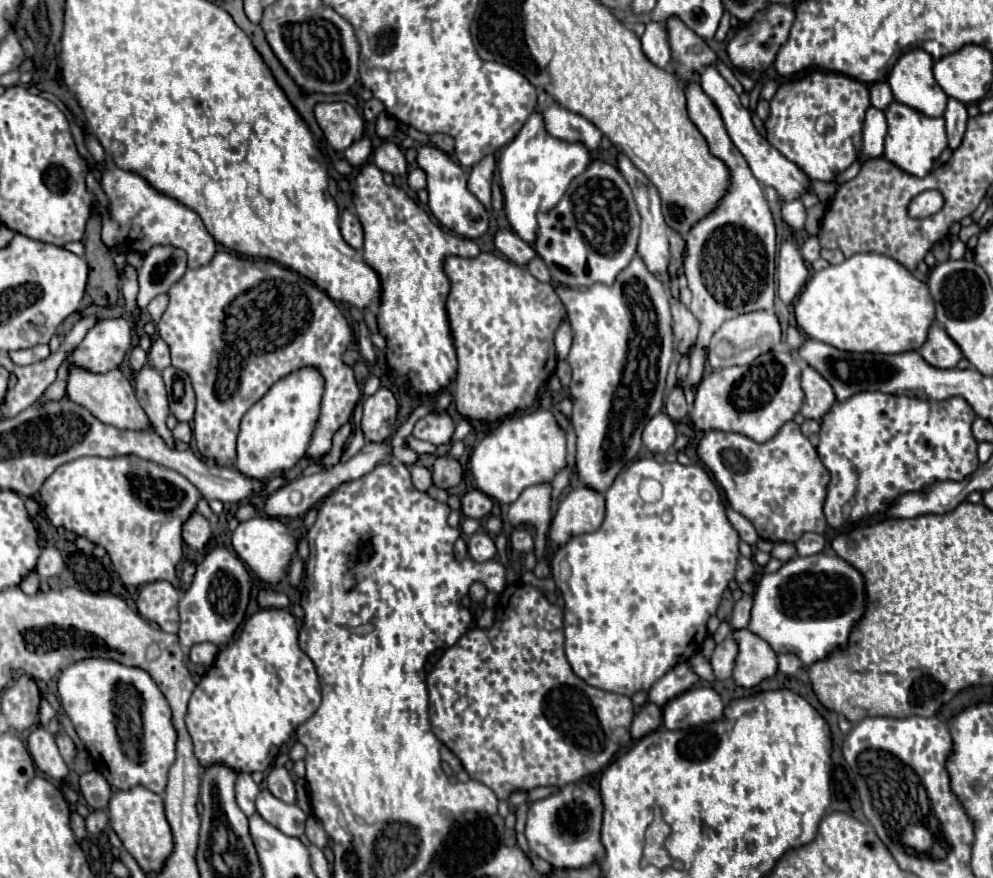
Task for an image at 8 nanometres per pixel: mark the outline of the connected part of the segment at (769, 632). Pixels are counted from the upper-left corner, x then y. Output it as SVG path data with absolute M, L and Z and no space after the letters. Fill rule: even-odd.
M837 554L797 556L777 572L763 574L753 594L749 630L767 640L777 654L795 654L811 666L849 646L849 636L867 610L863 574Z

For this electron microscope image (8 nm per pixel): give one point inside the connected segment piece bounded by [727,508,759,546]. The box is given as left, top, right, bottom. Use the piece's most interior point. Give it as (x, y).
(740, 523)

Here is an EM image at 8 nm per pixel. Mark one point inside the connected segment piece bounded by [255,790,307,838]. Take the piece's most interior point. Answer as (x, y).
(290, 819)

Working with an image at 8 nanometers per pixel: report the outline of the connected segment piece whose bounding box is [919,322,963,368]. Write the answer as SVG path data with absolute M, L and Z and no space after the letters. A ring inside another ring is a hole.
M937 322L931 324L927 342L919 348L919 354L937 368L953 368L963 356L961 350L957 350L957 344Z

